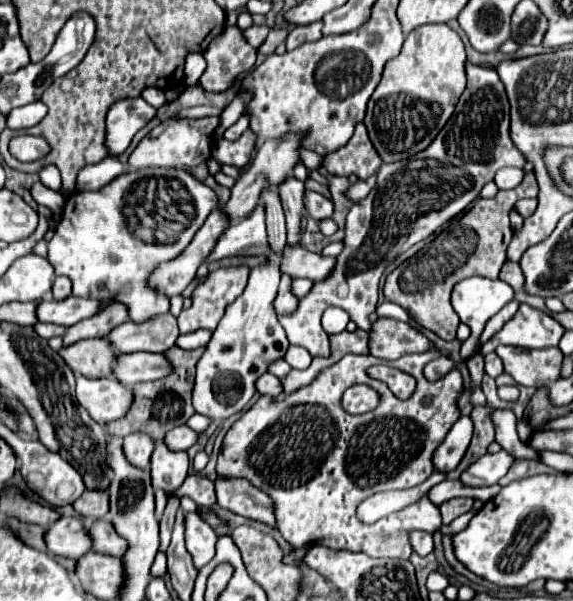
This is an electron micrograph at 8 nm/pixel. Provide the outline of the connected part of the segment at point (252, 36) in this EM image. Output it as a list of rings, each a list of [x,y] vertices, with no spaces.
[[[250,25],[248,29],[242,29],[242,35],[244,35],[244,39],[254,47],[254,49],[258,49],[258,45],[262,45],[262,41],[266,39],[266,35],[268,35],[268,31],[270,31],[270,27],[258,27],[258,25]]]

